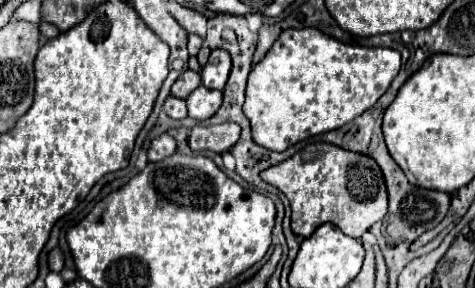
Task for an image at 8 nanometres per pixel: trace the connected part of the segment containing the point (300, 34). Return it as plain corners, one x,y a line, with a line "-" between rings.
314,28
284,30
268,54
252,68
246,86
244,114
252,126
252,138
274,152
284,152
288,146
306,140
310,136
336,130
346,122
360,116
364,110
376,104
376,100
388,90
390,82
400,70
400,52
392,48
366,48
350,46

